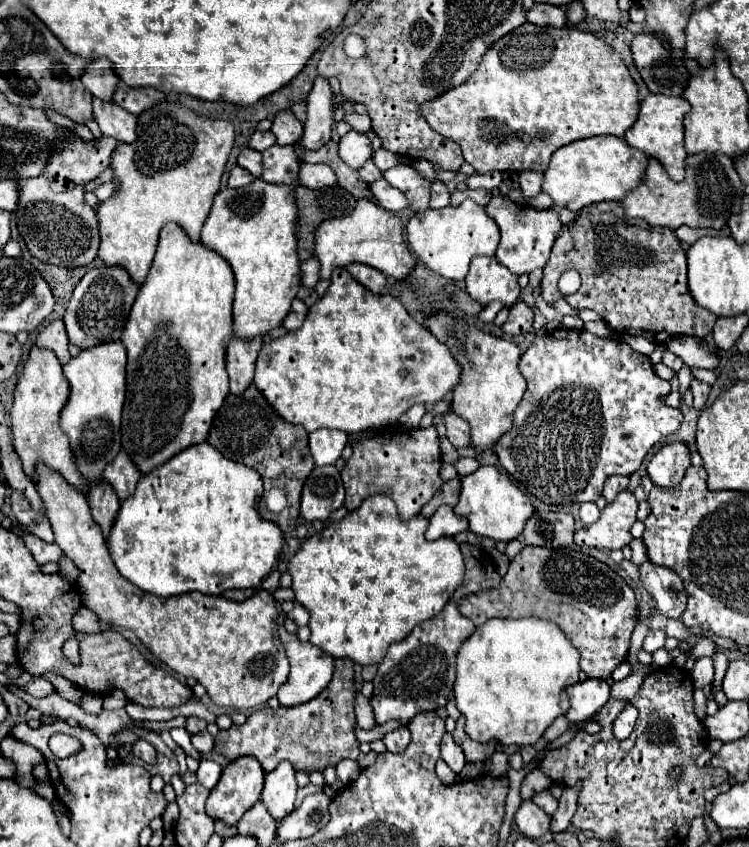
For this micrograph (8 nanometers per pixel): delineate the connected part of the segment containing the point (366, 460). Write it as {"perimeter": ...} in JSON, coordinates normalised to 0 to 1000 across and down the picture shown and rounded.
{"perimeter":[[[533,502],[519,506],[490,506],[487,511],[466,514],[466,525],[471,528],[469,542],[455,556],[461,573],[461,599],[466,603],[477,601],[482,591],[493,584],[519,584],[530,601],[533,610],[546,613],[562,603],[562,599],[586,580],[591,573],[586,563],[589,554],[589,532],[586,514],[575,502],[570,506],[538,506]]]}

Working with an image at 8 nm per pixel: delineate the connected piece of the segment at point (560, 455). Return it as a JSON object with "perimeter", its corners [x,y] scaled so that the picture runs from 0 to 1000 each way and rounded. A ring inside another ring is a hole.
{"perimeter":[[[741,388],[741,391],[733,391],[730,396],[725,398],[714,398],[712,405],[706,407],[706,412],[696,419],[693,424],[693,438],[696,443],[701,445],[704,450],[704,462],[693,476],[693,481],[688,483],[688,492],[685,492],[685,506],[680,511],[672,511],[669,518],[664,521],[661,525],[661,535],[666,540],[666,547],[672,549],[672,554],[704,580],[709,582],[712,587],[722,589],[725,594],[733,594],[733,596],[749,596],[749,599],[757,599],[757,596],[765,596],[765,594],[781,594],[781,591],[797,591],[797,587],[802,584],[805,580],[805,570],[813,561],[842,561],[853,554],[853,549],[858,547],[858,540],[864,537],[864,532],[880,523],[885,516],[901,511],[912,497],[912,490],[907,483],[901,481],[893,481],[888,476],[888,469],[893,466],[896,457],[893,457],[893,450],[885,450],[874,443],[872,438],[872,431],[866,426],[866,421],[845,414],[840,407],[834,407],[832,403],[826,400],[802,400],[802,398],[792,398],[792,393],[781,393],[781,391],[768,391],[768,388]],[[728,469],[728,488],[714,488],[717,481],[722,478]]]}

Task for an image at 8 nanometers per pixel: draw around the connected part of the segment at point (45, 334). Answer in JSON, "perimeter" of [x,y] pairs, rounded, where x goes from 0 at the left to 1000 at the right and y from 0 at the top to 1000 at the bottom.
{"perimeter":[[[81,377],[68,379],[68,381],[49,396],[49,403],[47,403],[49,410],[55,410],[55,412],[68,412],[68,414],[76,419],[76,424],[79,424],[81,431],[92,429],[92,424],[95,424],[95,419],[92,419],[92,414],[89,414],[89,405],[92,405],[92,403],[89,403],[87,384],[84,384]]]}

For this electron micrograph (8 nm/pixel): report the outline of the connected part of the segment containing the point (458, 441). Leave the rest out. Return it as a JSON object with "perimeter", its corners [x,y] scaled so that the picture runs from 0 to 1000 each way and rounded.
{"perimeter":[[[599,488],[594,492],[594,504],[597,504],[597,518],[605,523],[605,528],[626,528],[629,525],[629,509],[626,509],[626,499],[607,490]]]}

